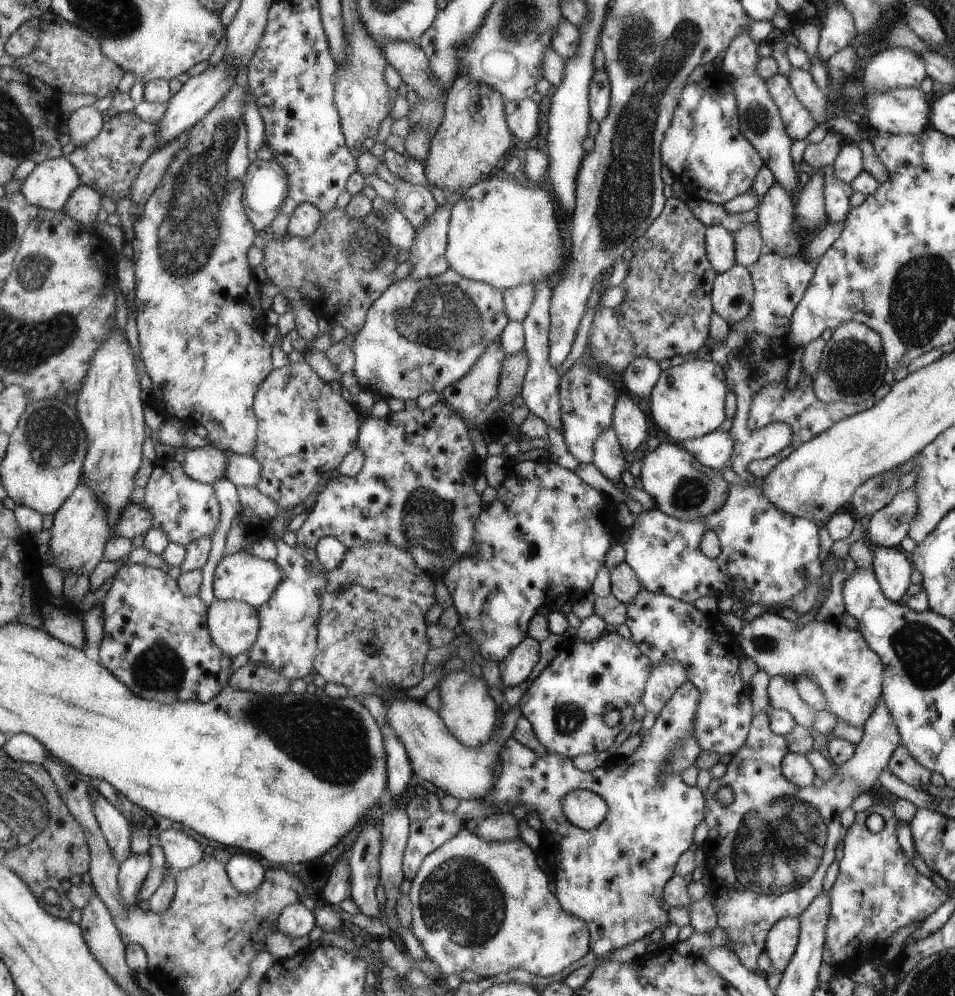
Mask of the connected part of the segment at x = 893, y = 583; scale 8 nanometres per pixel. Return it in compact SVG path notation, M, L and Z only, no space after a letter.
M868 545L872 555L872 571L880 583L881 592L890 601L899 603L910 584L912 563L893 547Z

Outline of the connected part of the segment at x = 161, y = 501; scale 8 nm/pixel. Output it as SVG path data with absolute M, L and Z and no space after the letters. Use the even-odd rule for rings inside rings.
M172 457L156 459L144 488L140 505L151 513L152 527L163 530L172 543L185 546L199 537L211 536L219 518L219 505L213 488L210 484L189 478L183 472L181 463Z

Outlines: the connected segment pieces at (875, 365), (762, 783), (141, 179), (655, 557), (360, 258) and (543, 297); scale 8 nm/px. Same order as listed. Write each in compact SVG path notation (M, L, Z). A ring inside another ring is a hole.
M855 321L840 323L839 327L832 330L831 337L824 344L818 371L812 380L815 395L826 403L863 403L883 382L887 362L883 355L880 333L873 332L873 329Z
M880 700L862 726L862 737L854 746L853 754L836 767L832 778L824 781L820 787L814 787L812 784L798 787L791 784L781 772L780 762L789 752L786 740L773 734L765 711L752 715L747 740L733 753L725 774L712 778L704 791L703 820L708 831L706 840L700 846L704 854L703 868L712 878L711 892L714 898L716 926L725 931L730 942L730 950L737 955L745 969L756 972L757 956L763 952L767 934L773 924L785 917L797 917L820 894L821 880L825 869L833 862L833 848L841 834L839 812L852 804L852 800L860 792L878 784L880 772L885 770L892 752L899 744L900 733L892 713L883 700ZM727 785L733 791L733 798L728 805L722 805L718 803L715 794L719 787Z
M183 129L177 136L167 141L148 156L141 165L141 170L133 180L132 190L128 192L127 199L143 206L149 195L157 188L161 177L169 163L174 159L174 154L185 144L189 129Z
M733 483L729 485L724 506L700 519L680 521L655 507L642 510L634 517L630 540L621 544L625 549L624 561L637 575L641 588L649 592L670 596L684 603L693 603L700 596L713 596L715 599L727 596L733 602L743 602L746 606L761 604L774 610L773 614L778 614L783 607L788 607L787 602L793 596L821 577L817 530L819 528L811 520L791 516L771 504L761 487ZM706 530L715 531L720 544L720 553L714 559L707 558L699 548ZM798 568L806 570L807 576L797 576Z
M333 207L328 213L321 215L320 222L317 225L313 234L308 237L290 237L283 239L273 239L269 235L266 237L266 243L262 248L262 253L264 254L262 265L267 275L269 282L277 286L279 289L289 289L291 291L297 291L301 296L311 304L312 311L318 318L323 318L329 327L335 326L338 324L341 328L344 328L347 332L348 337L352 337L362 326L366 317L366 312L368 306L391 284L393 281L393 271L395 267L399 264L395 261L395 256L399 252L399 248L390 249L388 240L383 235L385 231L386 224L385 218L383 216L377 216L374 211L369 212L363 218L350 218L347 216L344 209Z
M547 281L531 283L534 286L534 299L526 317L520 322L524 332L523 350L529 359L526 373L524 374L520 396L522 404L528 412L537 415L545 421L548 427L559 430L561 426L560 400L558 395L559 375L548 361L548 326L550 325L549 301L552 293L551 285Z

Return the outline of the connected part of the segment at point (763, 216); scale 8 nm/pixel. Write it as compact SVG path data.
M775 181L762 195L755 211L763 249L780 257L801 252L801 233L795 226L792 194Z

